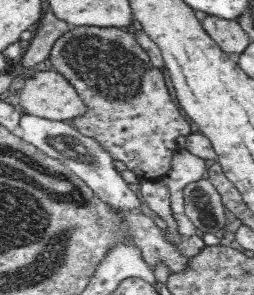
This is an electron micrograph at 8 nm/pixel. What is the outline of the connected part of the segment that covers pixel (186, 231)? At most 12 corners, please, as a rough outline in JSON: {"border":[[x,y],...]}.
{"border":[[179,148],[162,177],[170,208],[186,238],[196,227],[185,214],[184,189],[202,179],[206,160]]}

